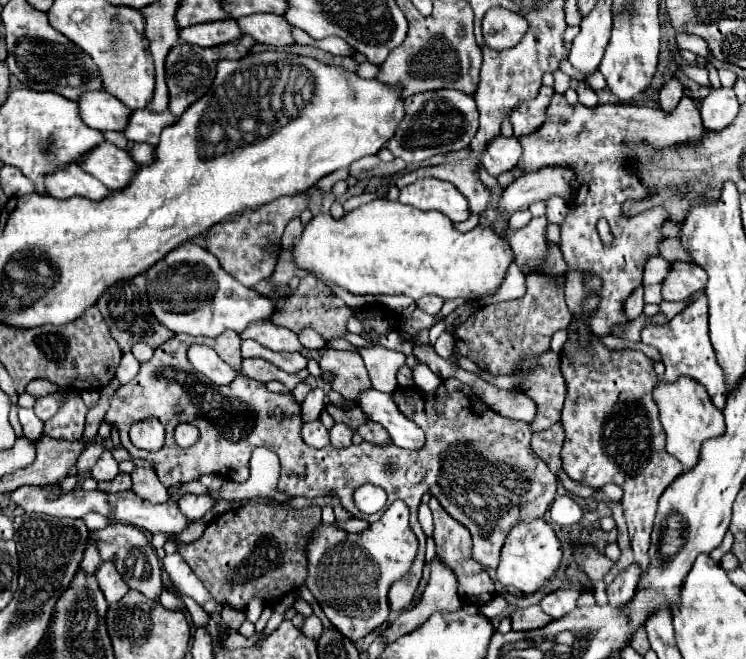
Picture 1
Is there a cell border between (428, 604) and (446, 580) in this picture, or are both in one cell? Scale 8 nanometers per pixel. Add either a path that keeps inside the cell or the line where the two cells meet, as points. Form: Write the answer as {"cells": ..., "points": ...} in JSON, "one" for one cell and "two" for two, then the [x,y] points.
{"cells":"one","points":[[445,593]]}

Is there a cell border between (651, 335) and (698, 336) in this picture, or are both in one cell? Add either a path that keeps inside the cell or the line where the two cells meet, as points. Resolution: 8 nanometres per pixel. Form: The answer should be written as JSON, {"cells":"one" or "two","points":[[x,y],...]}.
{"cells":"one","points":[[674,345]]}

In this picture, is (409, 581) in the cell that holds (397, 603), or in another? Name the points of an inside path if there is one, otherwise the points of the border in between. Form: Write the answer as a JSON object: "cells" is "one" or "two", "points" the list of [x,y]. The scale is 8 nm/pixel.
{"cells":"one","points":[[402,592]]}

